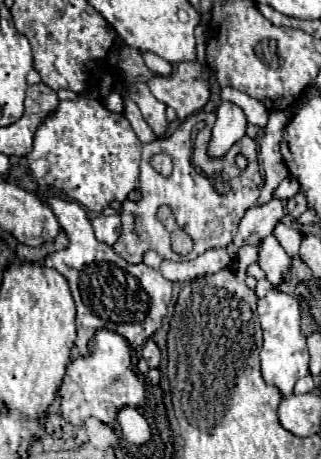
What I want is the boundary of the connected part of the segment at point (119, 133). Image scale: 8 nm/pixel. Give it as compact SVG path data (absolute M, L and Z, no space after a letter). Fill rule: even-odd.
M79 96L75 100L63 100L53 116L49 116L39 126L39 130L35 132L33 150L23 158L23 164L33 172L33 178L41 188L63 192L67 198L79 202L87 210L101 214L111 200L123 202L131 190L139 188L141 148L143 144L139 142L139 138L135 138L135 132L123 114L111 112L99 100Z

